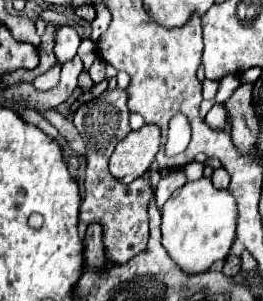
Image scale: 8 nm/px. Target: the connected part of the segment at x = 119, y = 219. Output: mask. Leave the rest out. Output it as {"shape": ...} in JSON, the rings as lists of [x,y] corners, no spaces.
{"shape":[[[104,90],[100,96],[84,102],[72,118],[80,136],[86,140],[86,184],[84,202],[80,206],[80,228],[90,222],[104,226],[104,246],[114,264],[126,264],[132,256],[142,252],[148,244],[148,202],[152,196],[149,181],[137,178],[131,184],[118,182],[110,170],[108,160],[116,144],[130,134],[130,110],[126,106],[126,90]]]}

